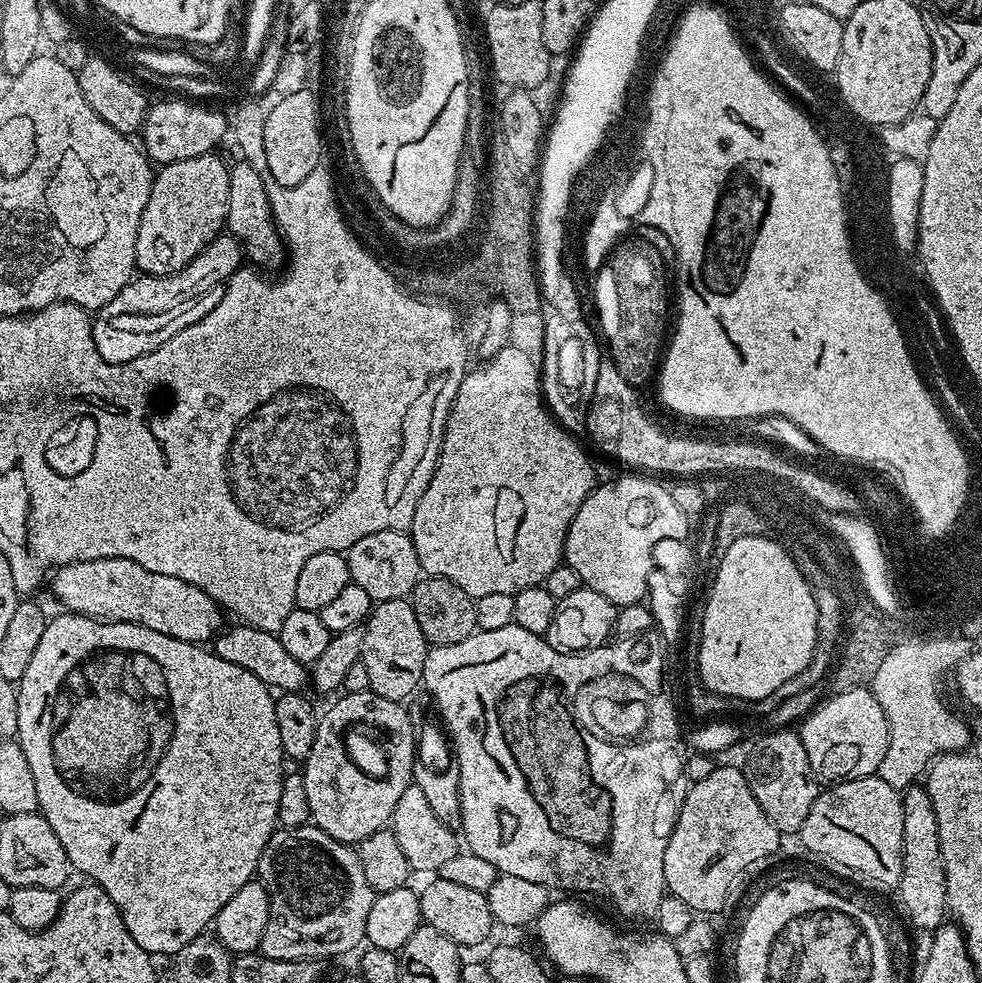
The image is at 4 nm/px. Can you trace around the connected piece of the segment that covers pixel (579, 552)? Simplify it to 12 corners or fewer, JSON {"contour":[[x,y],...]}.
{"contour":[[644,474],[601,483],[564,560],[617,606],[648,592],[652,555],[689,517]]}

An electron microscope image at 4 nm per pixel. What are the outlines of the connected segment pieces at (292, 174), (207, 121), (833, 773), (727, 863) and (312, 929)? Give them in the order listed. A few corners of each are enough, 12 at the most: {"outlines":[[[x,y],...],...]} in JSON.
{"outlines":[[[307,87],[265,118],[270,180],[295,186],[322,164],[321,101]],[[203,103],[147,105],[142,151],[153,165],[207,156],[229,117]],[[867,687],[821,699],[798,731],[831,786],[874,776],[888,745]],[[743,771],[683,793],[664,883],[716,908],[732,872],[782,834]],[[280,826],[260,955],[355,953],[377,893],[353,845]]]}

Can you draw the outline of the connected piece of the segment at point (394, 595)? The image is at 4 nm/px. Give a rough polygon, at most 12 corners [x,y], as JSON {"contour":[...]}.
{"contour":[[378,530],[346,555],[374,602],[411,597],[422,579],[408,532]]}

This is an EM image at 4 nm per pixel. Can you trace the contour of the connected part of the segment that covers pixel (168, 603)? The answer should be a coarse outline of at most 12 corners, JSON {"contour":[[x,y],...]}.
{"contour":[[126,558],[62,564],[61,609],[203,645],[206,590]]}

